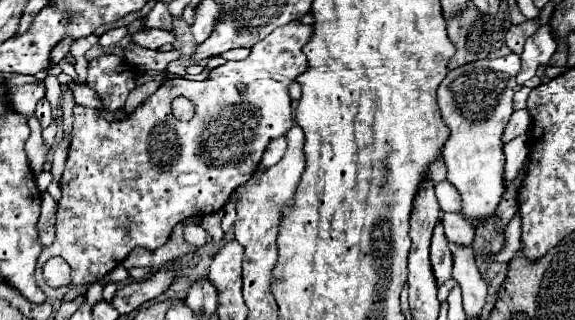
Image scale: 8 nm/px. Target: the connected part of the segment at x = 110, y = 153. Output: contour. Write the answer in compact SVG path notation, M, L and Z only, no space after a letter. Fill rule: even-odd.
M302 22L280 26L264 40L254 44L246 60L226 62L224 66L214 68L204 82L186 78L166 80L130 116L118 122L108 122L98 116L96 110L76 104L72 144L60 180L62 198L58 200L56 212L56 240L40 254L36 264L36 284L42 288L42 292L52 300L60 300L66 290L102 280L130 254L132 248L140 246L146 250L156 250L168 240L178 222L192 216L218 212L228 202L232 192L252 178L270 140L276 140L290 130L292 104L288 88L292 82L296 82L298 74L308 70L308 60L302 46L312 38L312 32L314 28ZM238 84L246 84L246 90L240 92ZM176 96L186 96L194 102L196 114L192 120L180 122L172 116L170 102ZM52 256L60 256L70 264L72 282L68 286L50 288L42 280L42 266Z

